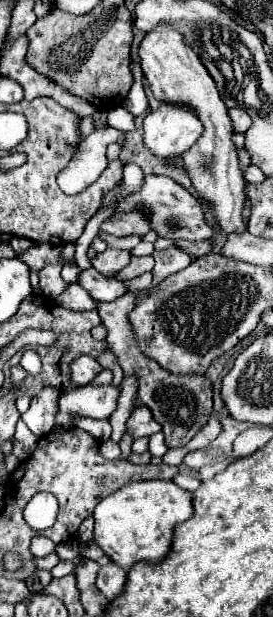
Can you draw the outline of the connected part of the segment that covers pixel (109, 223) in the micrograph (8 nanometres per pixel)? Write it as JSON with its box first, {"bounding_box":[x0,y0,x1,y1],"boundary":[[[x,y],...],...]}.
{"bounding_box":[101,209,151,237],"boundary":[[[131,209],[131,211],[115,213],[115,215],[107,217],[101,223],[101,231],[109,233],[113,237],[127,237],[127,235],[143,237],[145,233],[151,231],[151,227],[149,227],[149,221],[145,219],[145,215],[139,213],[139,209]]]}

